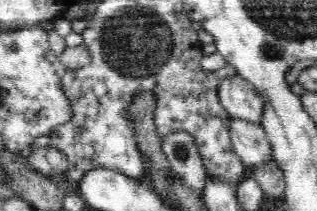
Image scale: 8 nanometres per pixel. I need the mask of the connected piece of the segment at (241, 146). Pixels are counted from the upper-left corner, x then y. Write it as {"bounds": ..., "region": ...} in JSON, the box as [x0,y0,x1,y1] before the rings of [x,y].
{"bounds":[231,119,272,165],"region":[[[231,119],[231,143],[244,165],[263,165],[272,158],[271,142],[260,124]]]}

